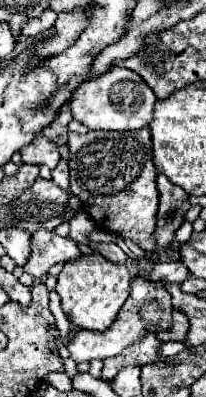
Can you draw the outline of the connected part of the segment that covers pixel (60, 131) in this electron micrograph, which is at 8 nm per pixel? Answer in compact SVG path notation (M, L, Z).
M63 106L63 112L59 114L59 118L55 122L51 122L49 126L45 126L41 130L41 134L45 138L49 138L51 142L57 142L57 144L65 144L67 142L67 124L71 122L71 110L67 106Z

